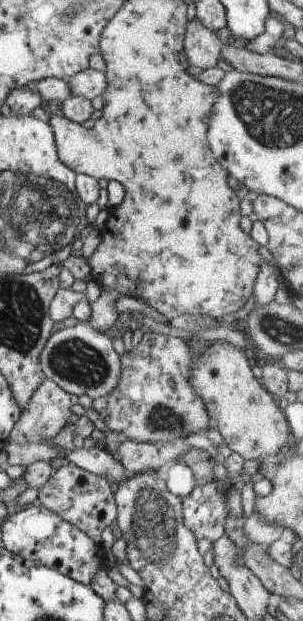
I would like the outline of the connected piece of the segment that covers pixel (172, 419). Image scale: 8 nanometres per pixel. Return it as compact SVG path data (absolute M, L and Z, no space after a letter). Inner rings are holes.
M144 331L139 344L127 346L123 356L119 357L119 376L116 387L102 397L92 399L92 409L104 421L111 432L124 435L126 439L158 444L180 441L187 435L206 431L212 427L210 418L201 398L189 386L192 354L183 334L157 334L155 331Z

